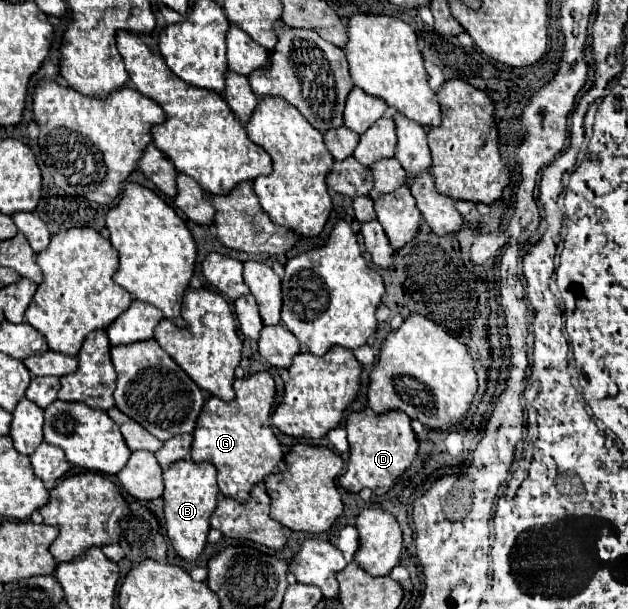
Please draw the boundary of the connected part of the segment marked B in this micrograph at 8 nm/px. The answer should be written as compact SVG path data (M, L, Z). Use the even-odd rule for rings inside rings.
M192 460L174 462L170 468L164 470L164 486L166 486L164 490L166 534L176 554L186 562L194 562L206 546L206 538L210 530L210 516L218 500L216 468L210 462L202 462L202 464L196 464Z

